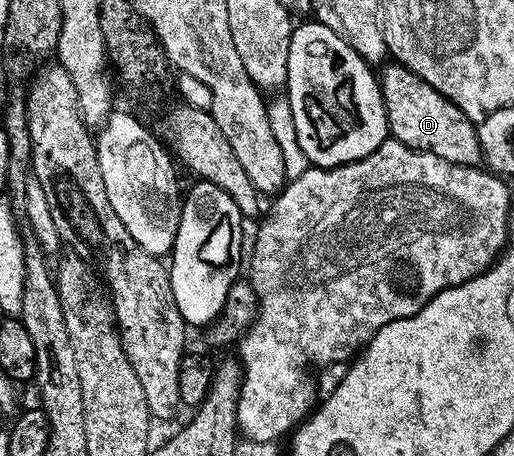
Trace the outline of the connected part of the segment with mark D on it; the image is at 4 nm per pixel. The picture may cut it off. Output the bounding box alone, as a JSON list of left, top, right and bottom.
[378,61,483,167]

